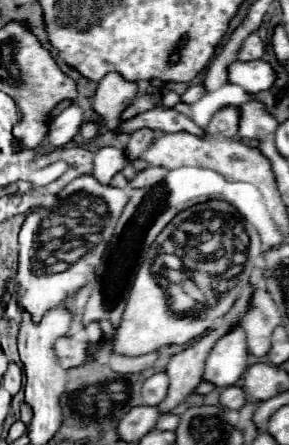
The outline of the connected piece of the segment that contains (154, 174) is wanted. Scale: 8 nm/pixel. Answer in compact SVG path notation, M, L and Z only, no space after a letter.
M149 166L149 168L145 168L145 170L131 182L131 186L133 186L133 188L149 188L149 186L155 186L155 184L159 184L161 180L165 180L167 174L169 174L167 168Z

